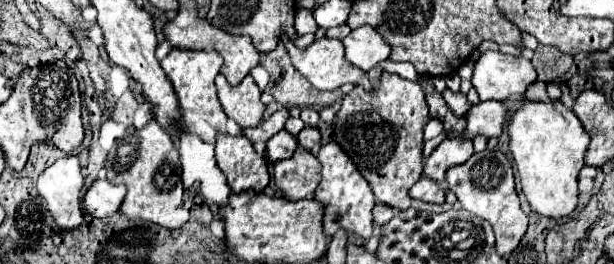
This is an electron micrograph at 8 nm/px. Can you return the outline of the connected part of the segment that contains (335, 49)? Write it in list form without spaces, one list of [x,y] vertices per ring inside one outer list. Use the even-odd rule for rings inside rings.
[[[285,39],[285,45],[287,45],[287,51],[291,55],[291,61],[295,65],[295,69],[305,75],[309,79],[309,83],[317,89],[337,89],[345,83],[353,83],[353,85],[363,85],[367,91],[373,89],[371,81],[367,79],[367,73],[357,69],[355,65],[351,65],[347,59],[345,59],[345,49],[343,49],[343,43],[339,39],[317,39],[313,41],[309,47],[305,49],[299,49],[293,45],[291,39]]]

